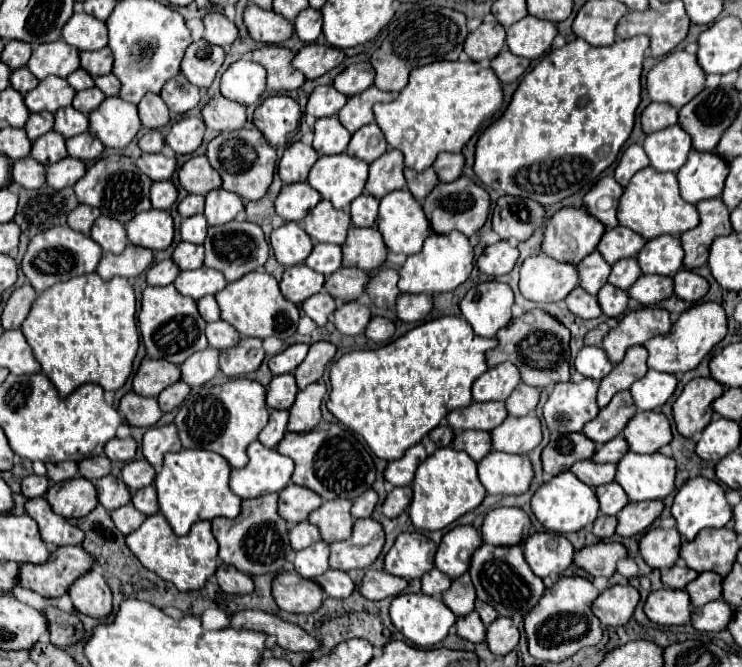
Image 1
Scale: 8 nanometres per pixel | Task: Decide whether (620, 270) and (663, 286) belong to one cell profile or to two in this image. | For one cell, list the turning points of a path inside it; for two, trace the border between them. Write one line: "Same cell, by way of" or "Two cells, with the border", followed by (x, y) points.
Two cells, with the border (628, 290), (632, 285), (634, 285), (634, 283), (636, 283), (636, 281), (643, 274)

